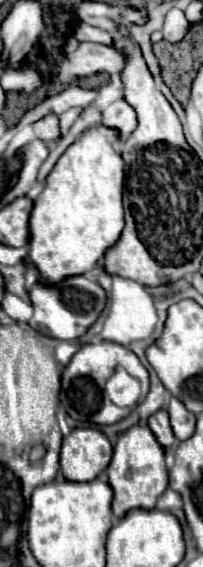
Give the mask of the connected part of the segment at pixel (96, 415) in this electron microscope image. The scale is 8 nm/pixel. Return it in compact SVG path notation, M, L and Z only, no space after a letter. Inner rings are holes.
M102 340L98 344L84 344L80 350L76 350L76 354L70 358L68 366L64 366L64 370L62 370L62 390L72 404L72 410L76 412L76 414L70 414L74 420L102 426L102 424L114 424L132 412L132 408L118 408L106 396L106 380L112 376L112 372L118 366L126 368L128 374L136 376L142 382L142 400L144 400L144 394L148 392L148 370L142 366L138 356L130 348L120 346L116 342Z

